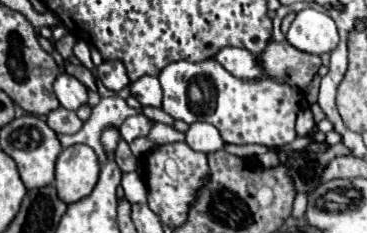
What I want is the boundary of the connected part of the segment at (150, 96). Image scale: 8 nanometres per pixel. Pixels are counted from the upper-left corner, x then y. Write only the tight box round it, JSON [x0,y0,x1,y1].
[129,76,163,108]

